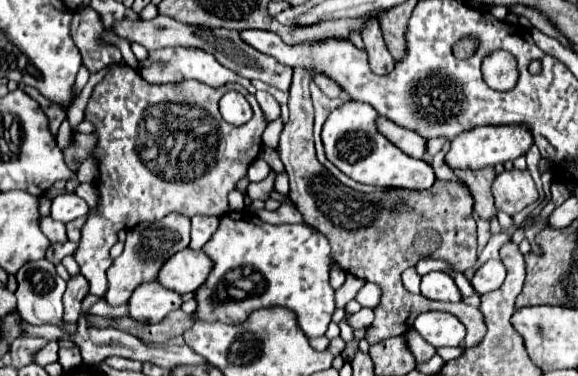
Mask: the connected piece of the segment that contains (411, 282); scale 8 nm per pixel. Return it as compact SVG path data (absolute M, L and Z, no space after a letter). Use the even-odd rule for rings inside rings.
M408 268L408 270L402 274L402 280L404 280L404 286L406 286L410 292L418 292L420 274L416 272L416 268Z

